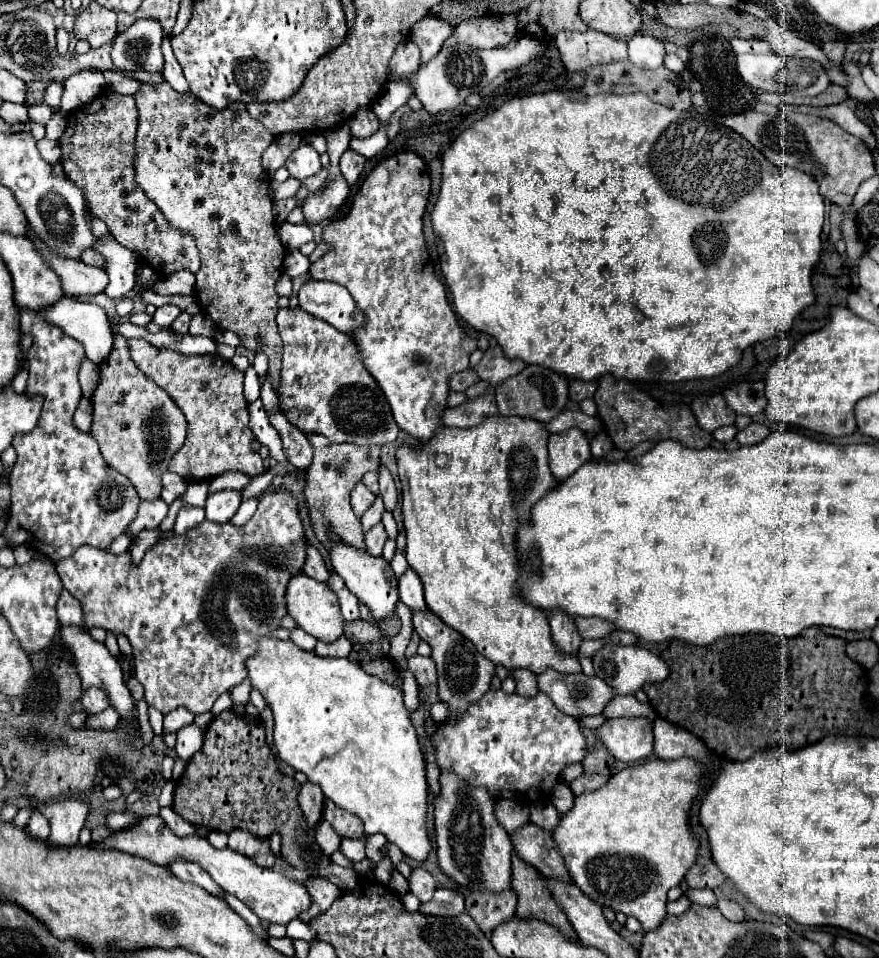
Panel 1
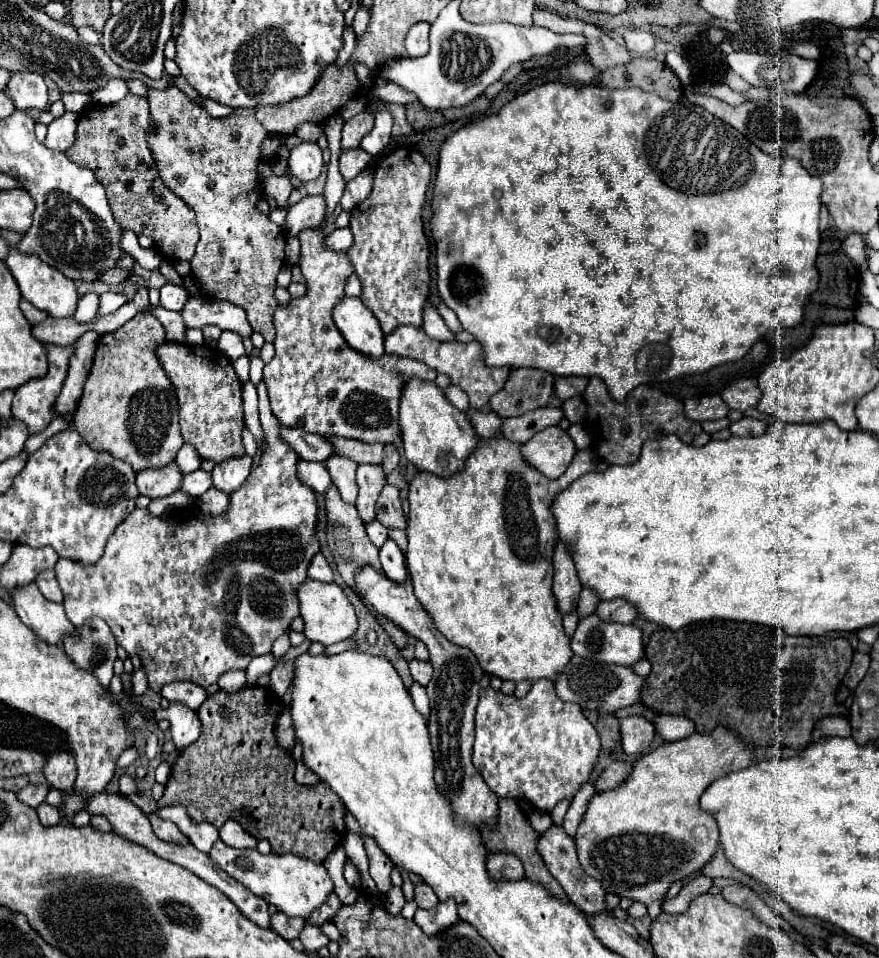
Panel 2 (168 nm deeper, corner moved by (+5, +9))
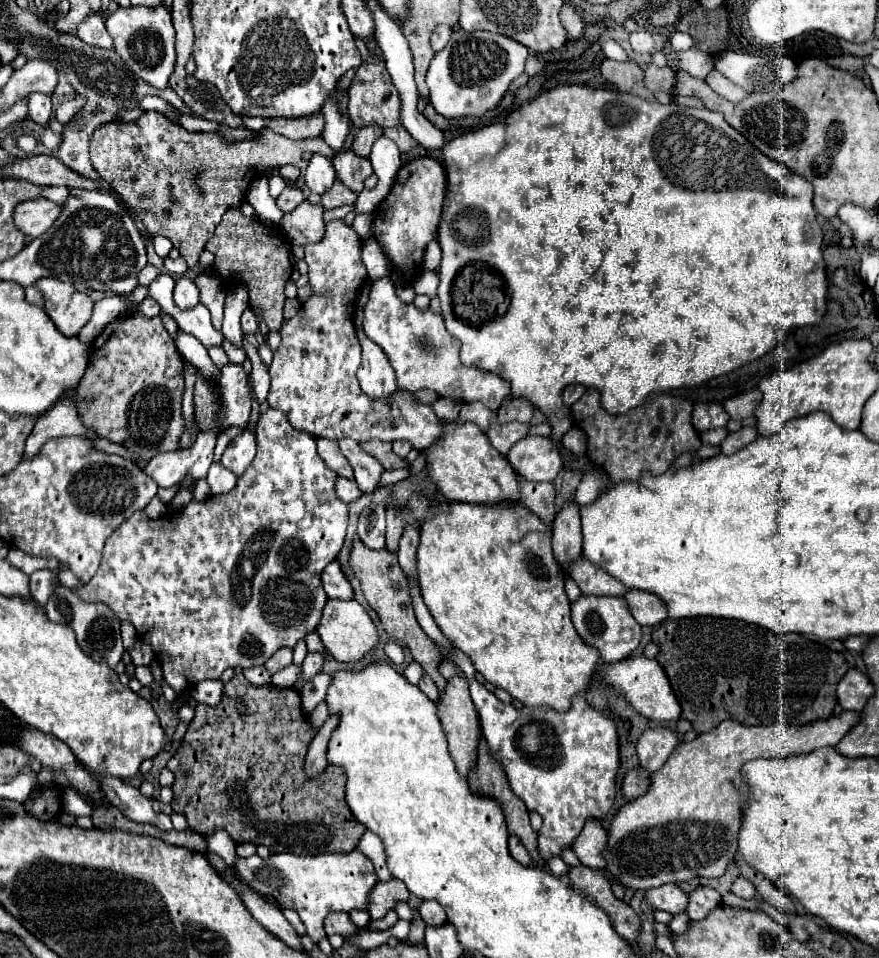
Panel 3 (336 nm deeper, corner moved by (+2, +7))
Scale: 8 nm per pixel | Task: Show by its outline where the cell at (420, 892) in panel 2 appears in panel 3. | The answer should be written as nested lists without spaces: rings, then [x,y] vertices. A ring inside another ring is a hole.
[[[422,902],[422,906],[420,906],[420,916],[422,916],[422,920],[426,922],[426,926],[442,926],[442,924],[446,924],[446,912],[444,912],[444,908],[438,904],[438,902]]]

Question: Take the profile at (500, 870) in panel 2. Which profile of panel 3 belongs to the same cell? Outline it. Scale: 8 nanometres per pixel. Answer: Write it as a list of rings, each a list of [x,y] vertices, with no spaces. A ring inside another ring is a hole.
[[[510,836],[510,854],[516,862],[520,862],[522,866],[530,866],[532,864],[532,858],[528,854],[528,850],[524,850],[524,844],[520,842],[520,838],[514,838]]]

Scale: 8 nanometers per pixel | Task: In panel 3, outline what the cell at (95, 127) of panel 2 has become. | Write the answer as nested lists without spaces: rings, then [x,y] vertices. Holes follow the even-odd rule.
[[[144,112],[134,122],[108,122],[90,140],[90,160],[98,174],[136,210],[148,228],[148,236],[154,238],[160,234],[170,238],[190,268],[198,264],[224,212],[244,202],[250,178],[258,176],[260,170],[264,174],[266,168],[284,164],[294,164],[304,170],[312,154],[332,158],[334,150],[322,136],[288,140],[268,128],[260,132],[260,138],[226,142],[220,134],[182,130],[160,112]]]

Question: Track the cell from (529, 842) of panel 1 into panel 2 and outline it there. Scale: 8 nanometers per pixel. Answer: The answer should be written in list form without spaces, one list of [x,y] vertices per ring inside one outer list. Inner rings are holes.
[[[551,826],[547,832],[539,834],[537,838],[537,852],[539,856],[543,856],[543,862],[547,866],[547,870],[553,874],[553,878],[563,886],[563,890],[567,892],[569,900],[581,910],[581,912],[607,912],[605,908],[605,890],[601,888],[601,884],[589,876],[583,874],[581,864],[577,860],[577,852],[575,852],[575,842],[571,836],[567,836],[567,832],[561,826]]]

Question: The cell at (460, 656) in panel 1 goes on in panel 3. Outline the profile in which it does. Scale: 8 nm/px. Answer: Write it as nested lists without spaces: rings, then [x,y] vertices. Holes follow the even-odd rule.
[[[454,676],[448,680],[446,692],[444,692],[442,700],[438,702],[438,714],[440,714],[440,720],[448,734],[450,754],[456,762],[456,768],[466,778],[468,772],[472,768],[476,768],[476,744],[478,744],[478,734],[480,734],[480,720],[478,720],[472,700],[470,700],[470,694],[468,694],[468,680],[464,680],[462,676]]]

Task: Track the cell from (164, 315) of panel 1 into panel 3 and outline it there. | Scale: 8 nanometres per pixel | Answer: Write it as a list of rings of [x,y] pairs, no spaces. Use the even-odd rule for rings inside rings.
[[[182,276],[174,286],[174,302],[178,308],[194,308],[198,304],[198,288],[192,278]]]

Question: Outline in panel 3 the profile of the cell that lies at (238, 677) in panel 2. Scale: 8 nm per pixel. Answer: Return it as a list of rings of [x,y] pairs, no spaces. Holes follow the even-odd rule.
[[[264,666],[248,668],[248,670],[244,670],[242,674],[244,674],[246,680],[248,680],[250,684],[254,684],[254,686],[266,686],[266,684],[270,684],[270,674],[268,674],[268,670],[266,670]]]

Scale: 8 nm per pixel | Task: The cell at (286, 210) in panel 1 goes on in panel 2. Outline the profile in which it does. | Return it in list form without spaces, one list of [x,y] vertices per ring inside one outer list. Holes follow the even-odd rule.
[[[361,112],[343,124],[341,148],[357,148],[361,138],[373,128],[373,116],[369,112]]]

